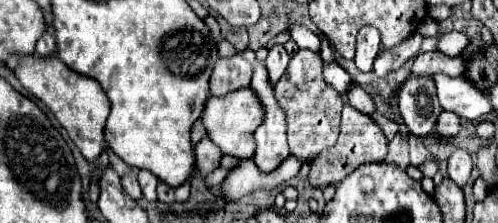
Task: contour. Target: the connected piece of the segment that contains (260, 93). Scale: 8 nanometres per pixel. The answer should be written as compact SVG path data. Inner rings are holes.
M245 49L243 53L243 59L249 61L253 65L253 79L251 79L251 89L255 91L261 107L263 107L263 123L257 127L257 131L253 133L255 135L255 143L257 143L257 149L255 149L255 163L261 171L269 173L273 171L275 167L279 167L287 157L289 157L289 145L287 145L287 125L285 125L285 111L281 111L277 99L275 99L275 91L273 91L273 85L269 83L269 75L267 75L267 69L265 65L255 57L255 51L251 49Z

